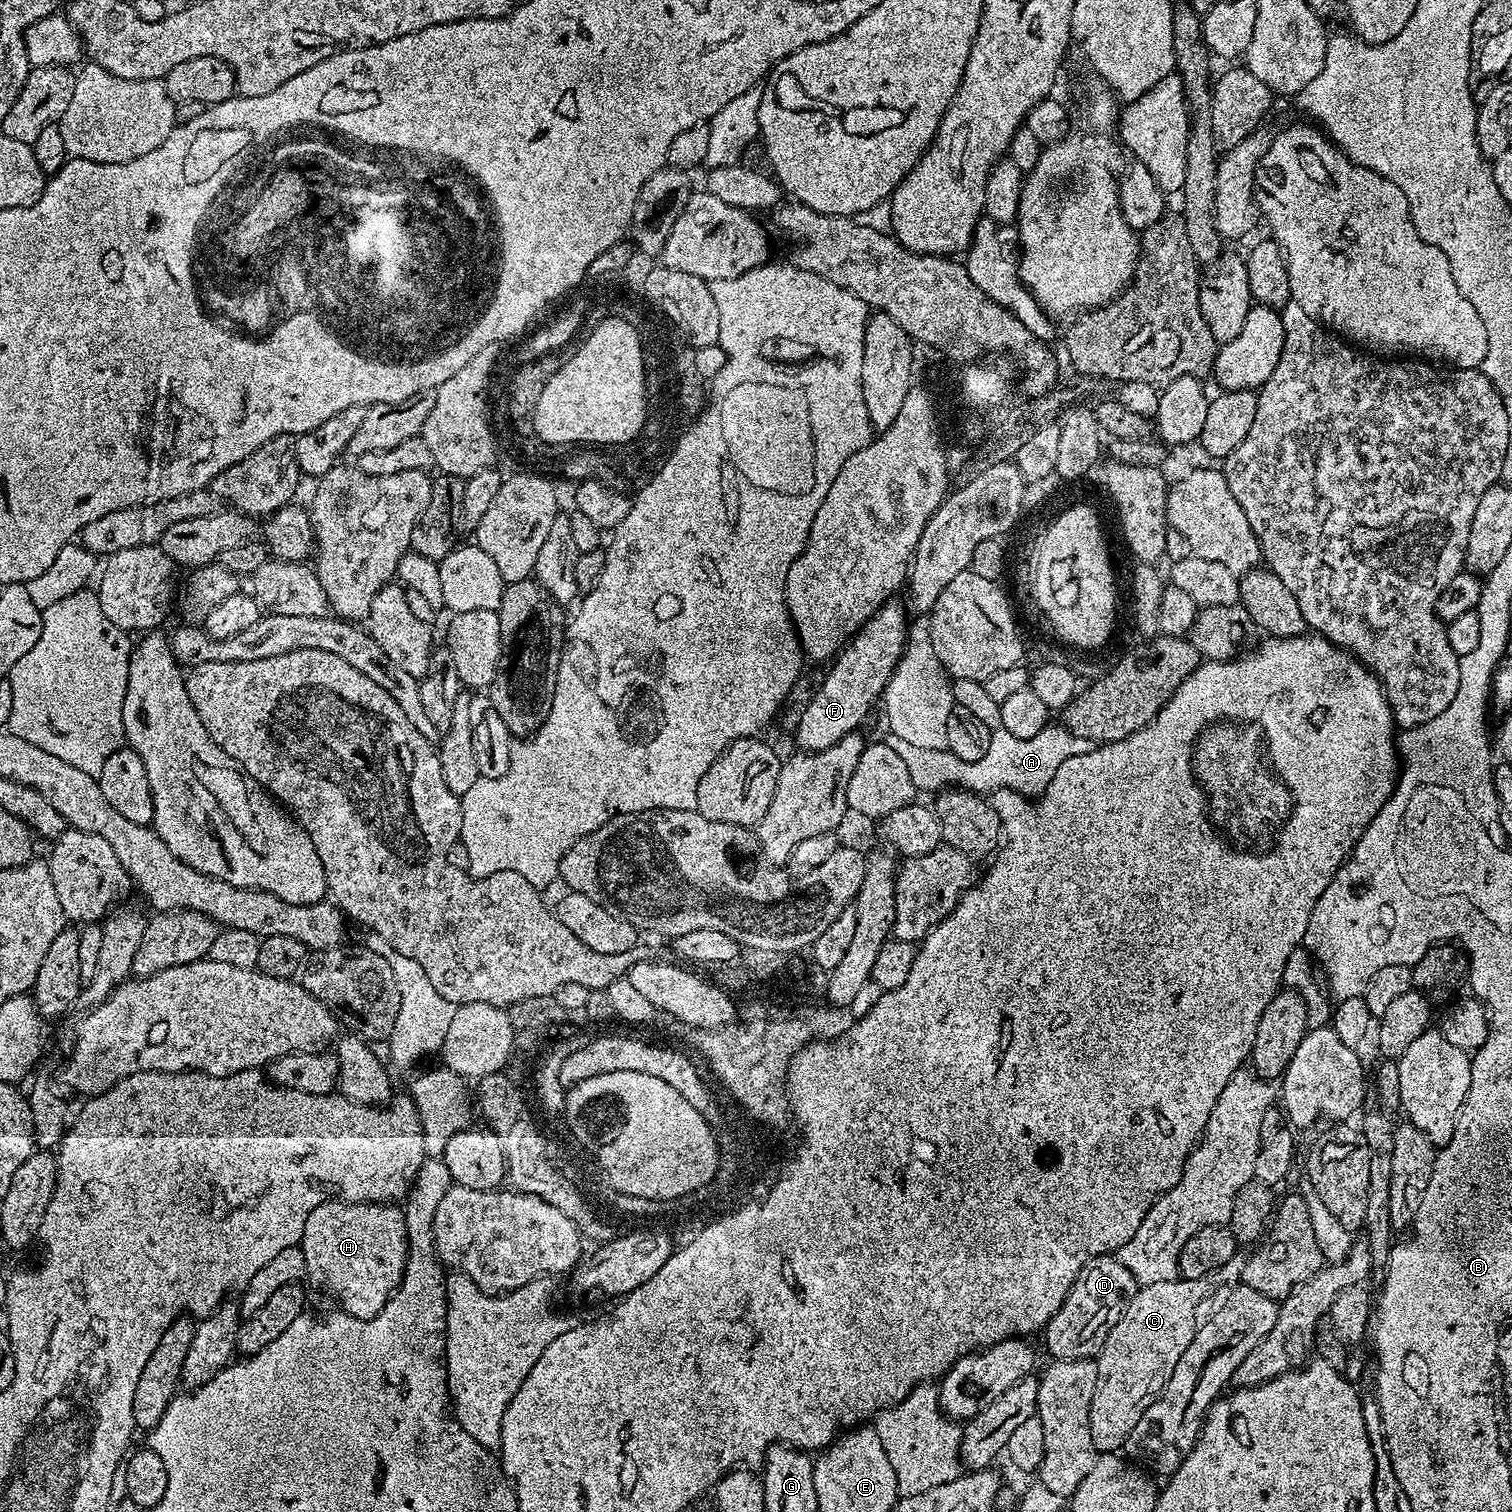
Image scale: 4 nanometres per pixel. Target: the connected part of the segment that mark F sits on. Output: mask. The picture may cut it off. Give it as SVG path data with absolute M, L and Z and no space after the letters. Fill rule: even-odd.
M896 603L883 604L831 661L832 669L823 673L820 688L813 694L810 706L803 711L802 720L794 731L797 749L821 752L836 744L846 734L857 731L872 703L881 699L904 649L904 641L908 639L910 620L905 605Z

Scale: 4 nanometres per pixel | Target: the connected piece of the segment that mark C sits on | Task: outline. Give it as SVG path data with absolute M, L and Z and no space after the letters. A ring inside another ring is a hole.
M1237 1254L1230 1258L1230 1262L1226 1262L1226 1266L1200 1280L1177 1278L1145 1284L1137 1291L1136 1297L1124 1305L1115 1317L1110 1334L1100 1348L1099 1356L1095 1357L1098 1382L1094 1386L1094 1398L1090 1402L1090 1438L1097 1453L1119 1453L1123 1449L1126 1438L1130 1430L1134 1430L1138 1418L1146 1414L1146 1410L1164 1391L1165 1382L1170 1378L1170 1374L1174 1374L1174 1366L1178 1366L1178 1358L1182 1358L1182 1354L1186 1354L1186 1346L1194 1342L1194 1334L1198 1334L1202 1325L1211 1318L1214 1305L1221 1295L1220 1288L1227 1289L1240 1280L1244 1261L1245 1257ZM1192 1292L1200 1295L1200 1301L1192 1300Z

